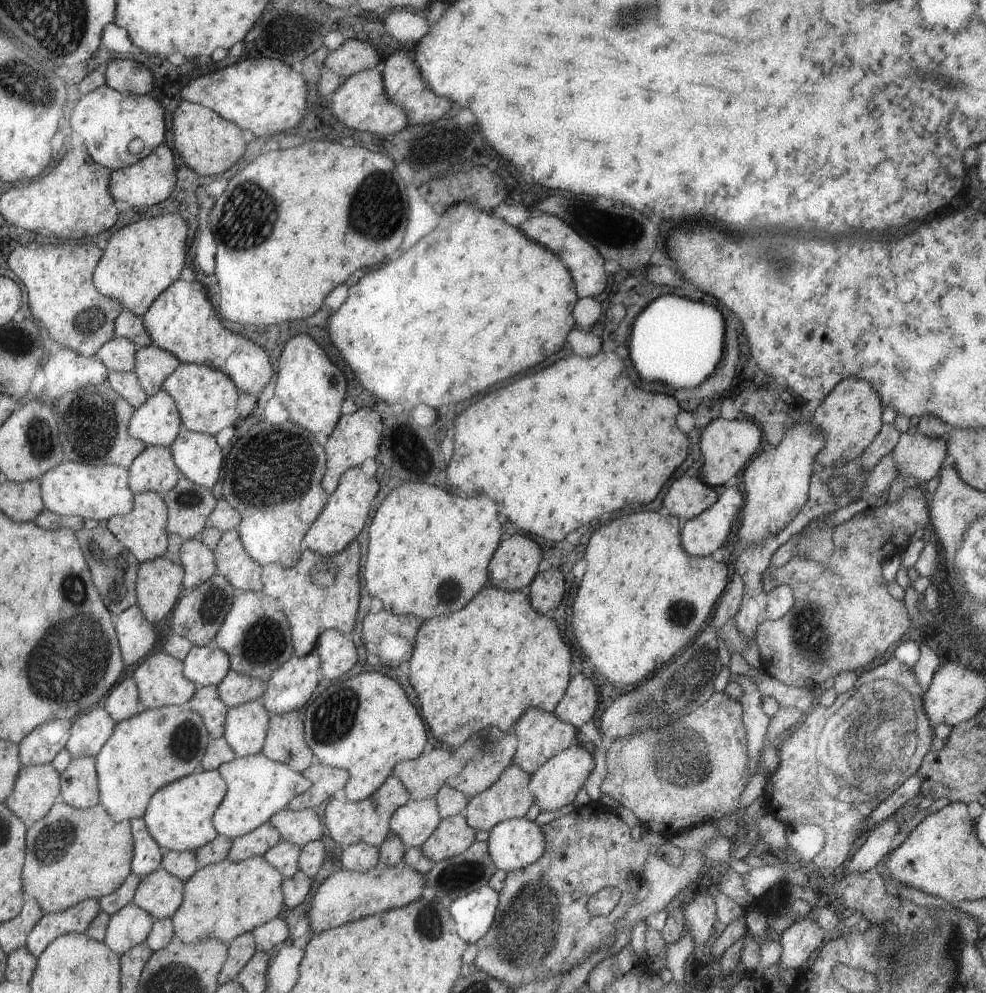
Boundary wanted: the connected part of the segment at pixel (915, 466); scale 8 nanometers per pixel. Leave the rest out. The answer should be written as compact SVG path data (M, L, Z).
M919 432L901 433L893 447L892 459L897 476L911 476L918 483L927 483L940 472L945 454L945 438L929 438Z

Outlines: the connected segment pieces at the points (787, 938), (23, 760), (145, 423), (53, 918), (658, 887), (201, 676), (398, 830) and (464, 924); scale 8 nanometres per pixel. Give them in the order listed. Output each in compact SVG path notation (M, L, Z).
M810 912L794 920L778 937L781 945L779 965L790 969L800 967L815 948L820 948L823 934L826 931L815 923Z
M53 719L37 726L18 744L18 757L22 766L44 765L64 748L70 735L72 720Z
M162 388L135 407L128 422L129 436L146 447L167 448L181 428L175 403Z
M85 899L64 911L43 913L26 936L25 948L37 958L59 935L84 933L99 911L98 899Z
M684 851L684 858L681 863L674 867L667 862L666 858L660 858L657 861L653 853L646 856L644 867L642 870L642 878L648 886L649 893L648 896L644 898L640 903L635 903L625 914L622 919L620 919L616 926L614 927L614 932L611 936L614 936L616 932L620 931L621 928L627 926L635 926L640 920L645 920L649 914L663 910L667 903L689 882L695 880L701 864L704 862L704 858L697 851Z
M192 645L182 663L183 676L199 686L216 686L230 671L229 657L225 651L217 647L208 648L206 645Z
M434 798L412 801L393 811L389 821L389 833L399 837L405 850L420 847L437 828L440 818Z
M488 885L450 902L446 908L454 920L456 933L466 943L476 943L491 926L498 905L498 892Z

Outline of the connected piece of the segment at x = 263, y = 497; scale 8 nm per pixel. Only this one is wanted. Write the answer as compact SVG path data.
M289 420L281 424L257 422L235 440L225 458L225 466L221 466L221 494L227 504L240 514L235 529L243 548L261 566L269 563L277 563L285 568L295 566L300 555L301 540L325 506L328 494L323 490L321 481L326 469L326 456L324 448L313 436L313 433Z

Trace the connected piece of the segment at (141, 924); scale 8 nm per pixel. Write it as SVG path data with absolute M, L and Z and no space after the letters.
M133 902L123 905L109 917L104 943L121 956L141 944L151 930L154 918Z

